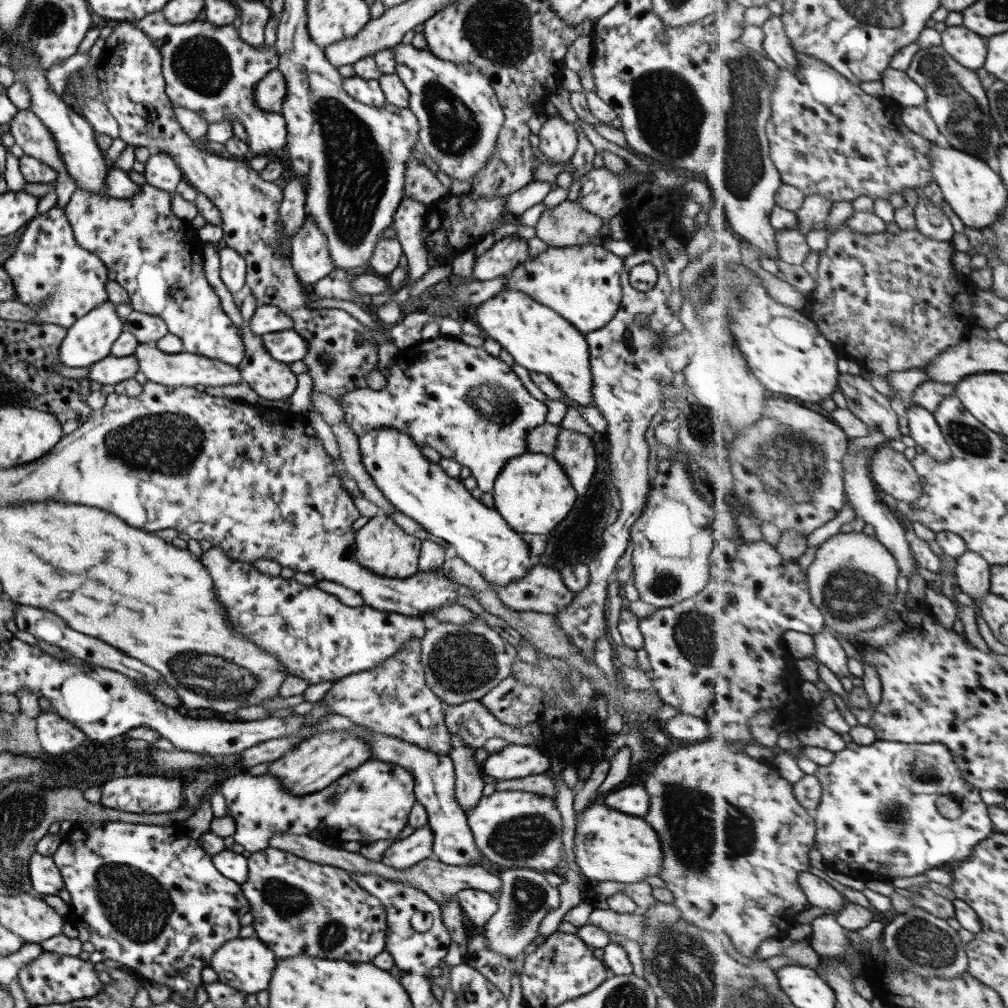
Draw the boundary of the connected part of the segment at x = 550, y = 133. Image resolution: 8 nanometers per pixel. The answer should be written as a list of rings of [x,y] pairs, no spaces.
[[[561,116],[546,119],[541,126],[539,149],[556,164],[565,164],[572,159],[578,144],[576,129]]]

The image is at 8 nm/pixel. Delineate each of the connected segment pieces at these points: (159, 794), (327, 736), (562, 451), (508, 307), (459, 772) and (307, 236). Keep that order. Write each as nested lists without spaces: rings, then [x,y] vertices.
[[[131,775],[110,778],[101,785],[100,804],[105,808],[133,814],[159,814],[176,811],[184,802],[184,786],[179,779],[166,779],[165,776]]]
[[[347,731],[317,733],[300,742],[293,750],[286,752],[268,766],[268,774],[274,774],[278,783],[292,794],[303,797],[330,786],[336,779],[344,776],[373,757],[369,745]]]
[[[560,426],[552,455],[560,463],[577,494],[584,494],[598,471],[600,459],[591,437]]]
[[[503,288],[476,307],[476,320],[484,337],[496,340],[520,366],[549,376],[574,403],[594,406],[589,345],[585,335],[555,310],[522,291]]]
[[[451,734],[448,755],[455,766],[455,797],[462,810],[475,808],[482,798],[484,779],[481,763],[474,759],[475,750],[469,748],[460,736]]]
[[[306,216],[305,224],[291,241],[291,266],[304,286],[311,287],[334,270],[328,253],[326,236],[317,230],[311,217]]]

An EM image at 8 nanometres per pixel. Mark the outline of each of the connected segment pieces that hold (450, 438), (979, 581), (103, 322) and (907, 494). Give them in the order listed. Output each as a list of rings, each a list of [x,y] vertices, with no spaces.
[[[440,336],[428,341],[422,340],[416,350],[414,346],[404,347],[399,353],[398,362],[395,360],[388,374],[384,375],[386,386],[382,390],[354,388],[336,399],[352,433],[360,436],[366,431],[379,428],[394,428],[408,433],[418,446],[431,446],[442,457],[468,466],[477,487],[482,492],[492,492],[494,482],[506,461],[528,451],[528,431],[546,423],[546,403],[534,398],[512,371],[512,367],[499,357],[488,354],[483,347],[468,346],[458,338]]]
[[[968,549],[957,559],[956,583],[978,602],[992,593],[993,564],[983,554]]]
[[[110,301],[102,302],[100,306],[88,311],[88,314],[84,314],[74,323],[67,330],[67,336],[58,349],[60,363],[65,364],[68,368],[88,368],[93,363],[110,355],[112,344],[120,337],[124,326],[122,320],[120,320],[120,314],[116,312],[116,305]]]
[[[887,444],[874,452],[872,476],[880,491],[910,505],[924,496],[925,486],[913,460]]]

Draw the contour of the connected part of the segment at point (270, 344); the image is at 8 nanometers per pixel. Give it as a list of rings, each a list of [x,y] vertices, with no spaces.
[[[296,328],[262,335],[261,340],[272,358],[284,364],[298,362],[308,353],[307,343],[297,334]]]

